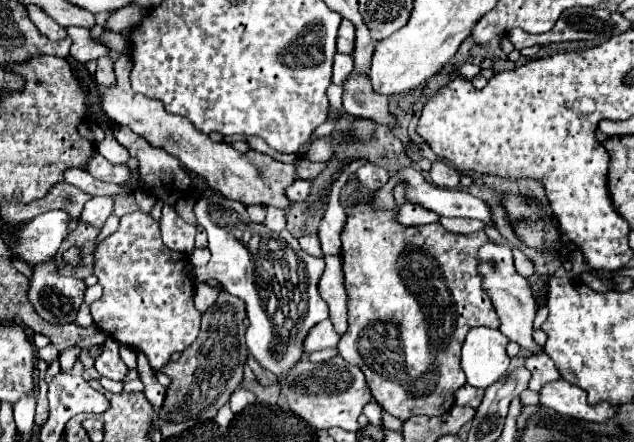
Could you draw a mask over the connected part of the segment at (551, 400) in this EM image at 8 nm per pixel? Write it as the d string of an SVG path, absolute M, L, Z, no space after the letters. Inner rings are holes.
M566 380L546 382L540 388L540 404L552 408L562 416L590 422L602 422L606 418L612 418L618 408L618 406L590 406L586 400L586 392L580 386L574 386Z

